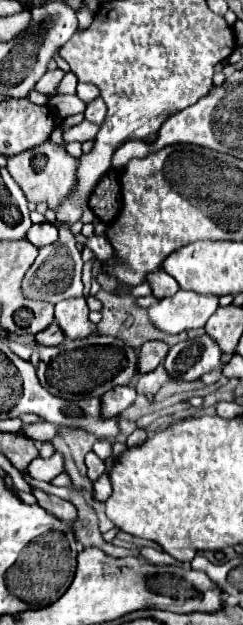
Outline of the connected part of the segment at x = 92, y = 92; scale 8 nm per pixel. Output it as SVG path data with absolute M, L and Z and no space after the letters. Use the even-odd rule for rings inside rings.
M78 84L78 98L84 100L86 104L90 104L92 100L96 100L100 96L100 90L94 84Z

